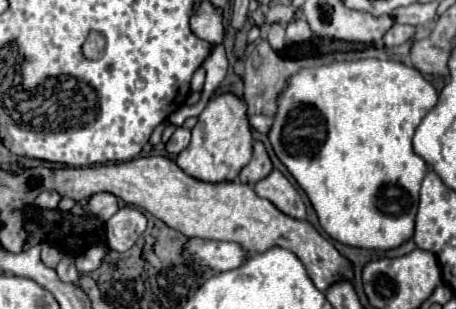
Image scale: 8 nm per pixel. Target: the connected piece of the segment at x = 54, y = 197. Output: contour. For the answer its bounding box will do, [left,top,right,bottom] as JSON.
[34,191,62,209]

